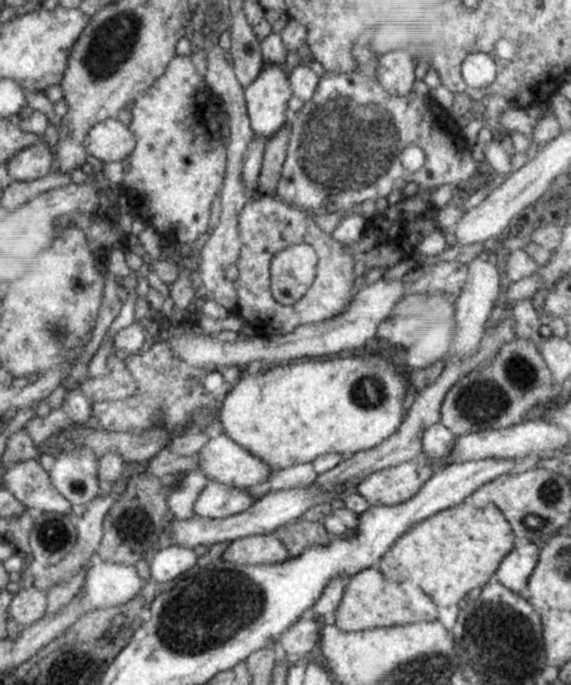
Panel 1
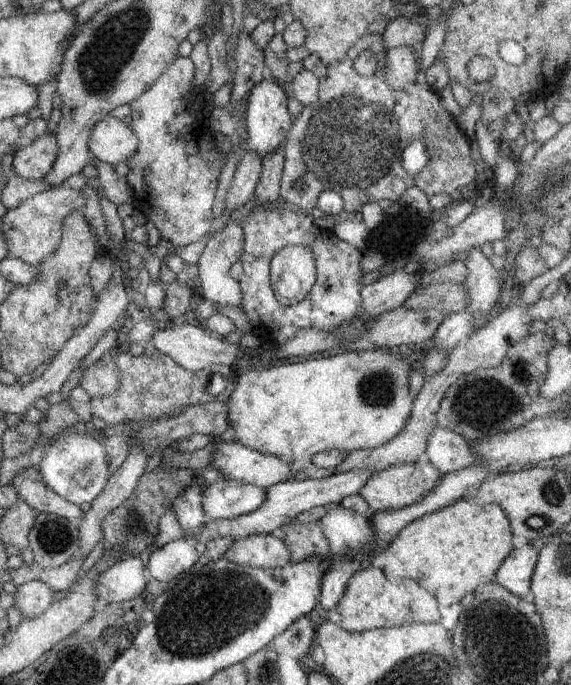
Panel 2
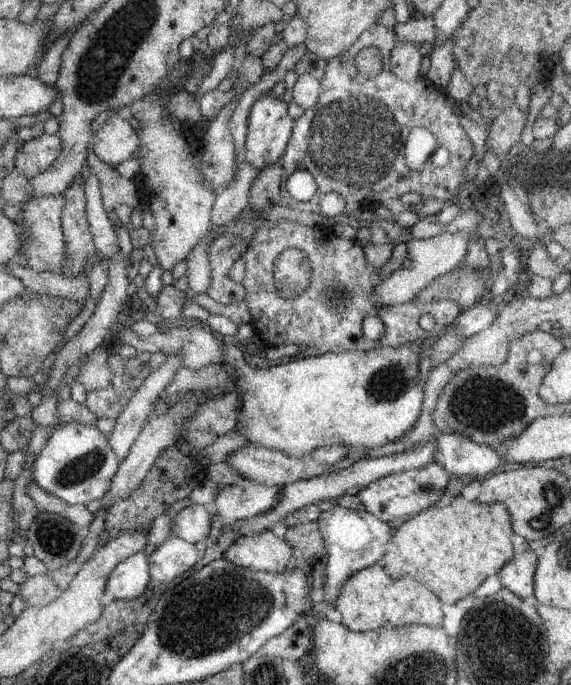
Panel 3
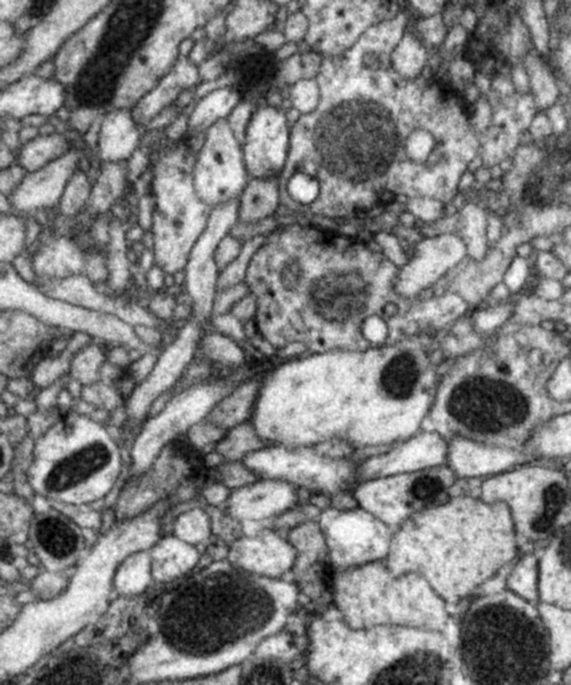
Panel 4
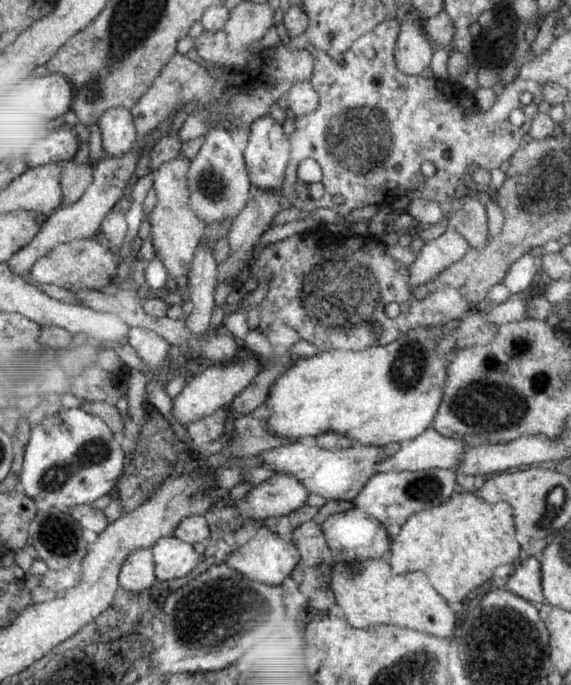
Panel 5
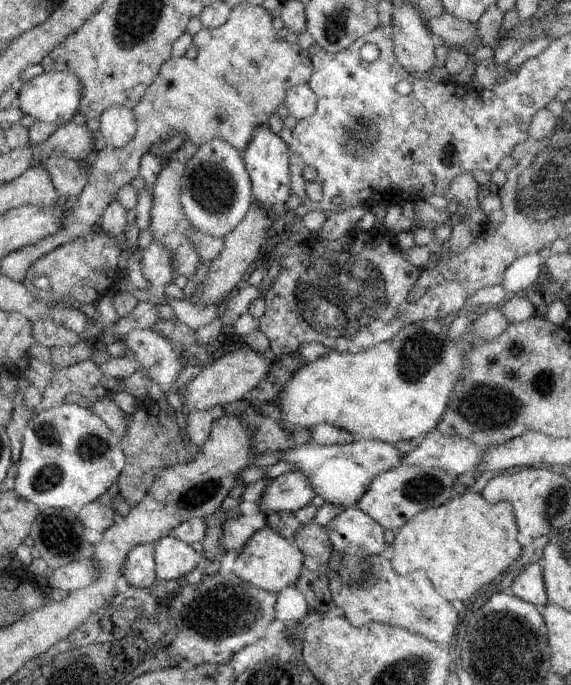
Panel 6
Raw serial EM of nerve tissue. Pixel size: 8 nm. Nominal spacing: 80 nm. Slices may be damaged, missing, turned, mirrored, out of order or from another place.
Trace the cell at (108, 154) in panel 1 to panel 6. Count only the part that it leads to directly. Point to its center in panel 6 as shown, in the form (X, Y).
(117, 126)

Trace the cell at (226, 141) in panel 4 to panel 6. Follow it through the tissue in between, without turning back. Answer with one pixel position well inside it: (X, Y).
(217, 194)

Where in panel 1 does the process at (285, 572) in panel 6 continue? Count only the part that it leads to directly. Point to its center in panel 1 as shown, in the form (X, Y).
(266, 550)

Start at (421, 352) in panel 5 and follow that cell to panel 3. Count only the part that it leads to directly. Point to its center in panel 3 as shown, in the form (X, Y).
(368, 399)

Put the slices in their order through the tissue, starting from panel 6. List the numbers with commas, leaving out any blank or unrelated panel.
6, 5, 4, 3, 2, 1

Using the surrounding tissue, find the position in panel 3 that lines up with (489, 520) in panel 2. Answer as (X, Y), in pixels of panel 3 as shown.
(489, 520)

